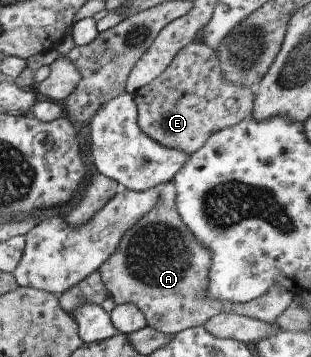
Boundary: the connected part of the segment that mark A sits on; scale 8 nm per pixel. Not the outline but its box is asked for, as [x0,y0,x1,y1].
[99,182,294,334]

